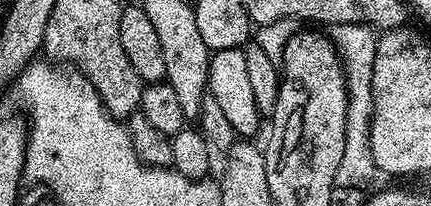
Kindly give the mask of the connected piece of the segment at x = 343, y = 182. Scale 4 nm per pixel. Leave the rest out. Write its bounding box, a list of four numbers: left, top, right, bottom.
[330,23,378,188]

